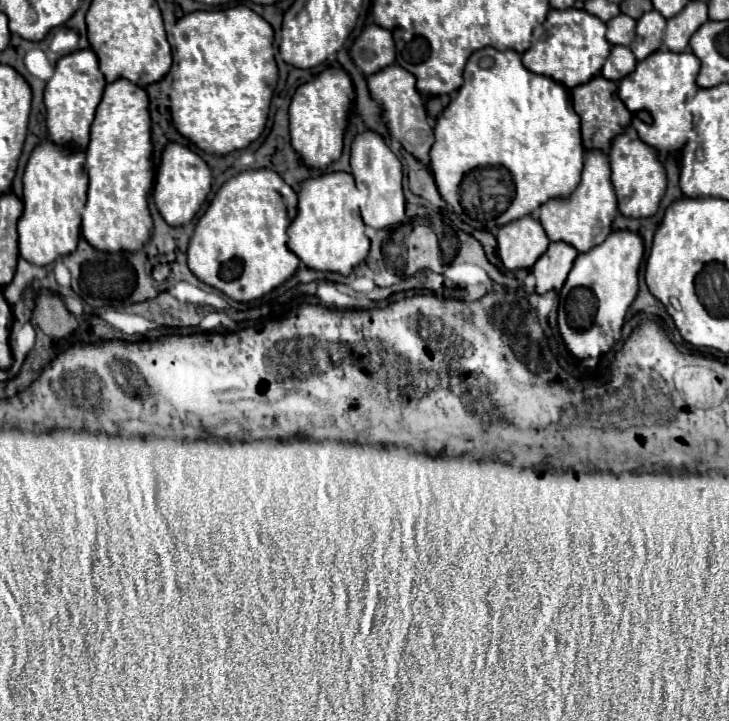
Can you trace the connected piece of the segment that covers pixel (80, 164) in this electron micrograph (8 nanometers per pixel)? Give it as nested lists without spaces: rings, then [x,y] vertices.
[[[44,142],[34,148],[24,172],[24,214],[18,220],[18,238],[20,238],[20,256],[26,262],[36,266],[48,266],[60,256],[72,254],[80,240],[80,210],[86,202],[86,188],[88,176],[82,174],[84,168],[84,152],[82,150],[68,150],[54,142]]]

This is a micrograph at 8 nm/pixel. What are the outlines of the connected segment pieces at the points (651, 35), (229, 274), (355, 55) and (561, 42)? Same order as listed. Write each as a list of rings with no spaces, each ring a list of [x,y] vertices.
[[[656,10],[646,12],[638,20],[636,36],[634,36],[632,46],[630,46],[636,60],[644,60],[648,54],[660,50],[662,38],[664,38],[664,28],[666,28],[666,18]]]
[[[268,168],[232,176],[214,196],[198,220],[188,244],[192,274],[236,302],[250,302],[282,286],[296,272],[300,260],[288,250],[286,228],[296,218],[296,192]]]
[[[370,24],[352,44],[350,56],[364,76],[380,72],[382,68],[394,64],[392,32],[384,30],[382,26]]]
[[[550,10],[544,24],[534,30],[532,46],[522,54],[522,62],[530,72],[548,76],[566,88],[580,86],[600,74],[610,54],[610,44],[604,34],[606,24],[600,18],[592,18],[586,10]]]

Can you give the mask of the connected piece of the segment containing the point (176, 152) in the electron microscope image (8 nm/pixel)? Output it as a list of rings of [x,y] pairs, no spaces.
[[[176,142],[166,144],[154,186],[154,202],[166,224],[174,228],[188,224],[204,204],[210,188],[212,188],[212,172],[208,164],[196,152],[192,152],[182,144]]]

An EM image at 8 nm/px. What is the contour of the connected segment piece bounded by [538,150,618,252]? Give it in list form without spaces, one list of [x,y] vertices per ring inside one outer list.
[[[588,150],[584,156],[582,182],[568,198],[548,200],[540,208],[540,224],[550,242],[566,242],[574,246],[578,252],[588,252],[612,232],[612,222],[616,218],[616,194],[612,190],[610,174],[608,174],[608,156],[600,150]]]

